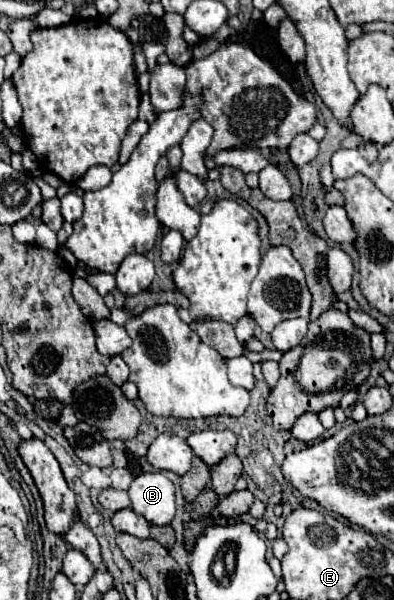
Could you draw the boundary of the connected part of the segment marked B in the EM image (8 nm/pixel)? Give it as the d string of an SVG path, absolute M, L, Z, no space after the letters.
M160 471L134 477L128 497L132 511L142 515L150 525L168 525L174 517L174 483Z

